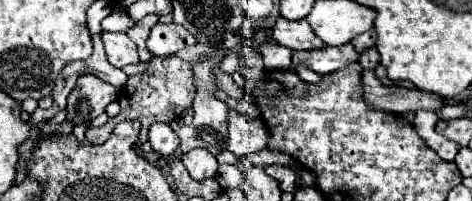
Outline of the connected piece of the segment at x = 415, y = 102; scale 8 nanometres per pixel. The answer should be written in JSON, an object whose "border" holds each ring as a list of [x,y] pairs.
{"border":[[[365,70],[361,76],[363,100],[371,108],[387,112],[417,112],[417,110],[437,110],[443,106],[439,96],[421,90],[407,90],[403,86],[383,86],[375,78],[375,70]]]}

